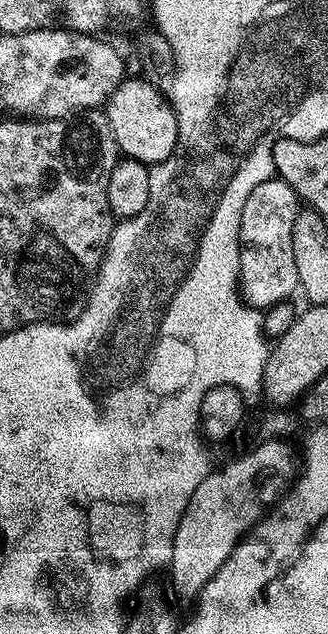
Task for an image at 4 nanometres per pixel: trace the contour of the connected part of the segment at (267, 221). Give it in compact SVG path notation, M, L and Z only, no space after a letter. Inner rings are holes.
M276 175L259 183L247 195L247 203L243 203L239 296L250 309L268 310L269 306L282 304L293 292L298 292L295 251L291 247L291 231L295 231L298 212L297 193Z

